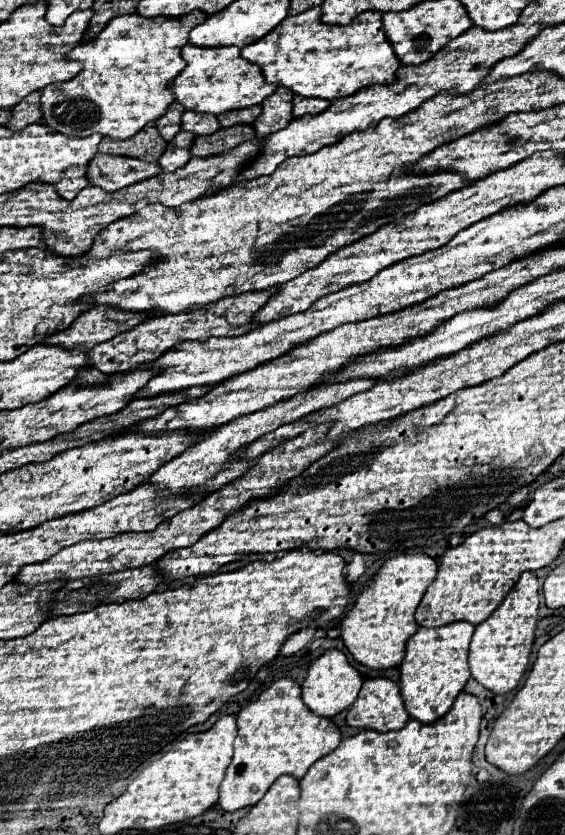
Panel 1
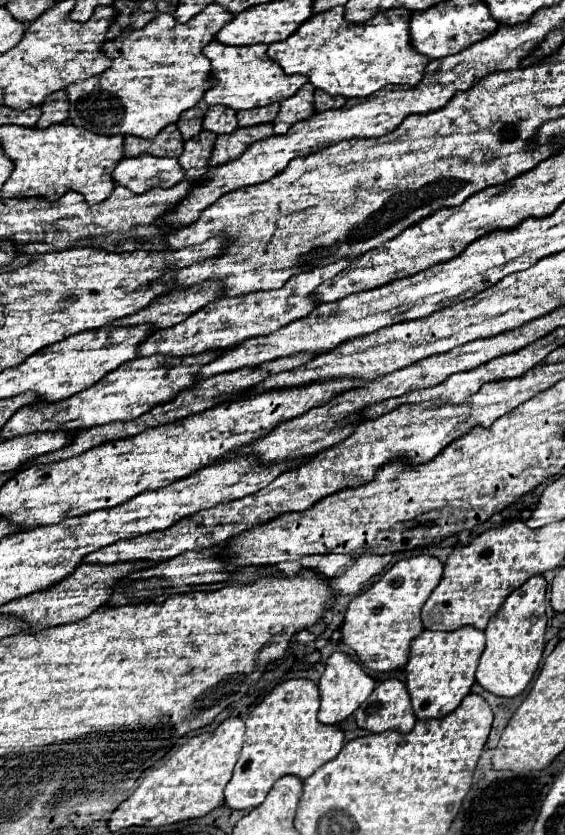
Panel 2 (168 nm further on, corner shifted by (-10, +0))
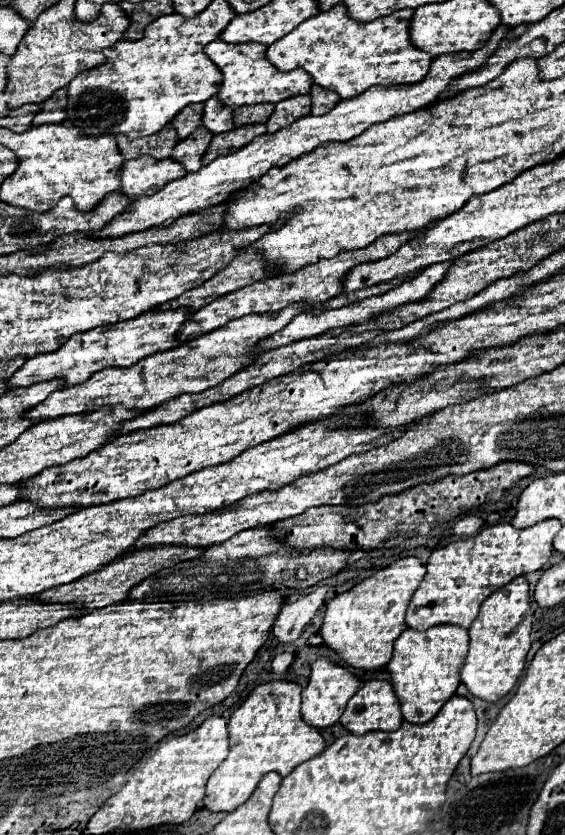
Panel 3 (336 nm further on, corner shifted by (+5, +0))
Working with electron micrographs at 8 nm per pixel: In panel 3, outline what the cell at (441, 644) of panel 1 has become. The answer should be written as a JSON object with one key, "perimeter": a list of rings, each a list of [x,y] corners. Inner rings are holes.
{"perimeter":[[[436,625],[430,627],[428,631],[416,631],[416,629],[406,629],[394,643],[394,655],[388,661],[388,671],[390,671],[390,683],[394,687],[394,693],[398,697],[402,717],[410,723],[428,723],[440,709],[442,705],[456,693],[460,685],[460,667],[464,663],[464,657],[468,653],[468,631],[462,627],[454,625]]]}

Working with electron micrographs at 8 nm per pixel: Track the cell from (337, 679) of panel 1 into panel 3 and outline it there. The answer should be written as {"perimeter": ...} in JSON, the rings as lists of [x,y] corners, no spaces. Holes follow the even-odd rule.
{"perimeter":[[[326,657],[314,661],[308,687],[302,691],[302,719],[316,729],[324,729],[324,727],[334,725],[340,719],[340,715],[344,713],[348,699],[358,689],[360,689],[360,681],[348,669],[330,663]]]}

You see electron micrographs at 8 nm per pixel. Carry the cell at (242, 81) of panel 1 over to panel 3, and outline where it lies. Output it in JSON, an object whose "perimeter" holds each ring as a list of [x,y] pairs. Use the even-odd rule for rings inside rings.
{"perimeter":[[[216,39],[206,45],[206,55],[218,65],[218,69],[224,75],[222,85],[218,87],[218,97],[222,103],[226,103],[230,109],[238,109],[244,105],[256,105],[256,103],[278,103],[288,97],[310,93],[312,77],[308,77],[302,69],[292,71],[280,71],[276,69],[268,57],[266,57],[266,45],[256,43],[242,43],[242,45],[230,45],[222,39]]]}

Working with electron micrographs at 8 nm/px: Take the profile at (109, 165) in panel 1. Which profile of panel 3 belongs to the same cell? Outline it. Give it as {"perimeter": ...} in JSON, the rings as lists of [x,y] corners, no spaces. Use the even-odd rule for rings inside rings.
{"perimeter":[[[148,155],[130,159],[120,169],[120,181],[122,181],[122,193],[128,197],[140,197],[140,195],[152,195],[158,193],[168,181],[184,177],[188,171],[172,161],[156,161]]]}

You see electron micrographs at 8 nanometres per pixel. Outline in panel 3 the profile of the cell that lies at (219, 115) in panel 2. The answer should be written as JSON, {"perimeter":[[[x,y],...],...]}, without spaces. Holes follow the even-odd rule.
{"perimeter":[[[218,97],[208,99],[204,105],[204,127],[210,129],[214,135],[234,129],[232,111]]]}

